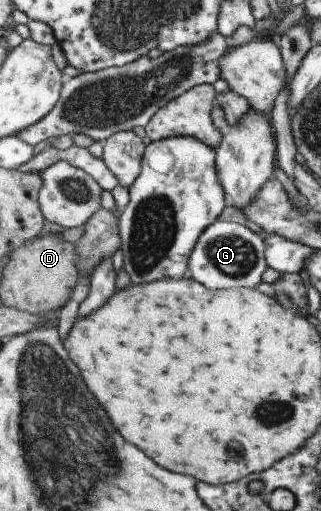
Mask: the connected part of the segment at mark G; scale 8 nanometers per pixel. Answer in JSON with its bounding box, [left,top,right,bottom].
[189,221,270,290]

